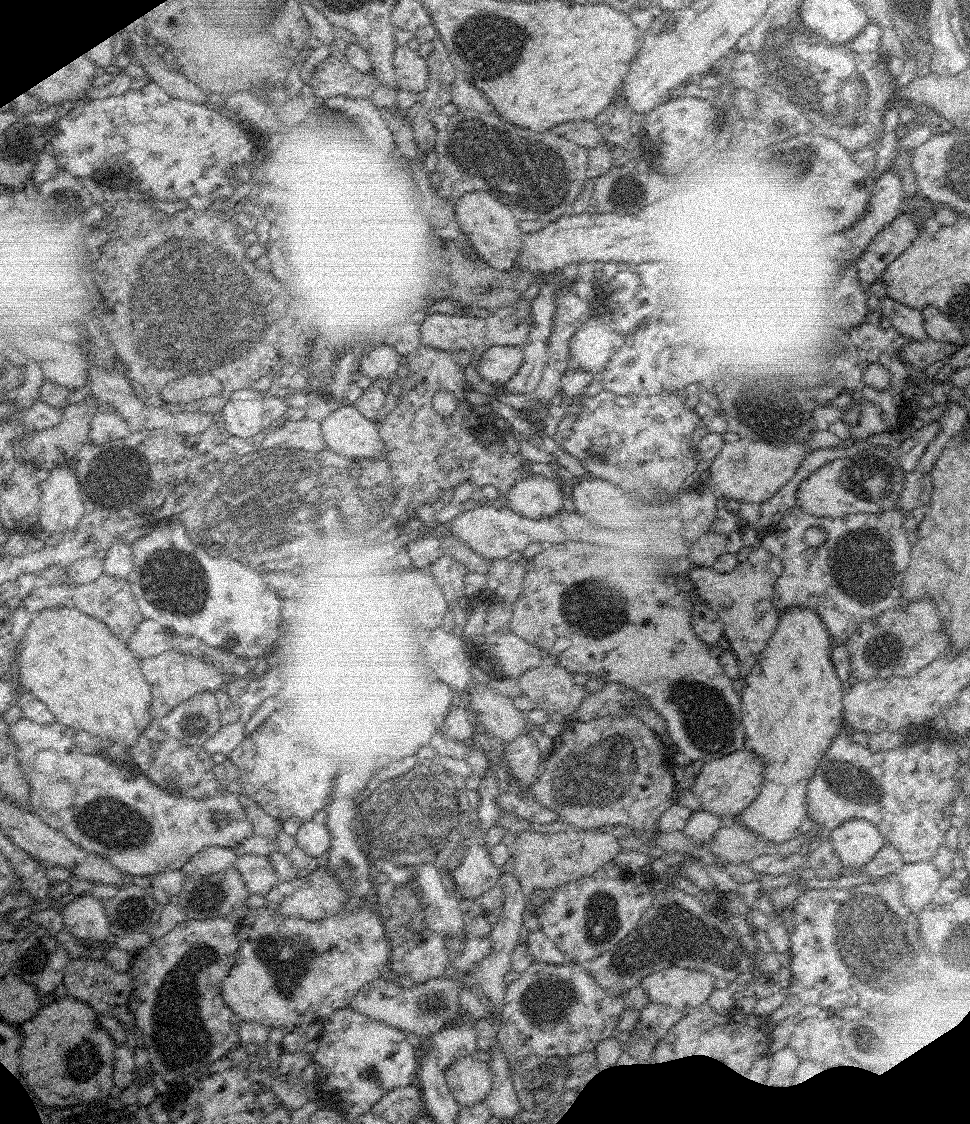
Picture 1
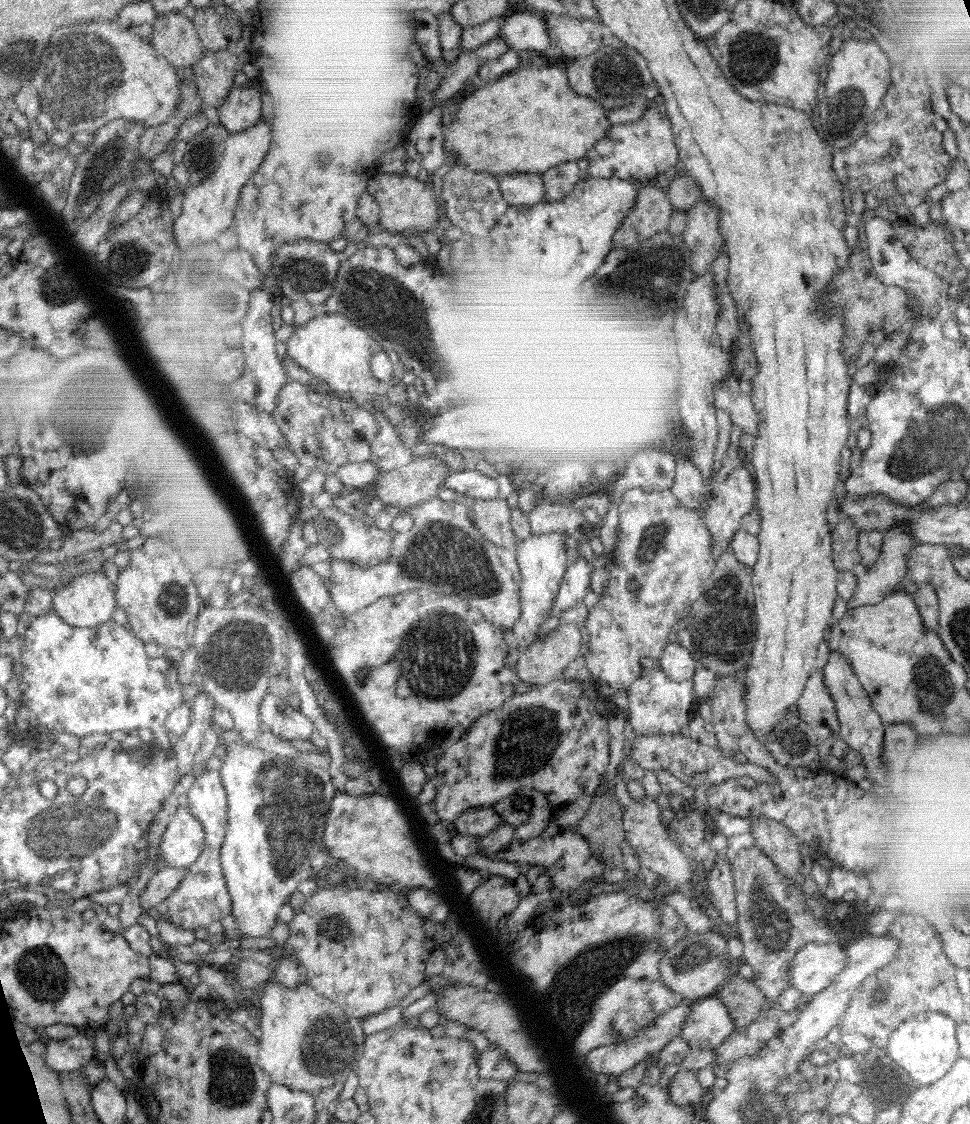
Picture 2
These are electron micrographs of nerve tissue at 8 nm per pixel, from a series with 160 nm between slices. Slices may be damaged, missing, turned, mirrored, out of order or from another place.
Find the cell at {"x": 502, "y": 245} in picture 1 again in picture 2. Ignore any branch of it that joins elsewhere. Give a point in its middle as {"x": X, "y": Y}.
{"x": 905, "y": 668}

